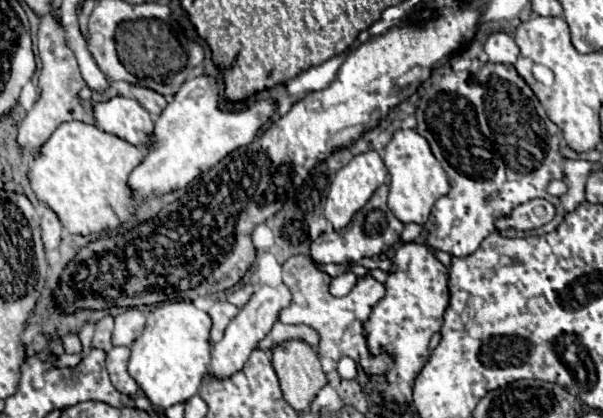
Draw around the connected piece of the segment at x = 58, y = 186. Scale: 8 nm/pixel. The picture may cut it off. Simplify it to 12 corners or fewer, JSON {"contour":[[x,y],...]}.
{"contour":[[64,121],[28,179],[66,231],[134,215],[144,151]]}

